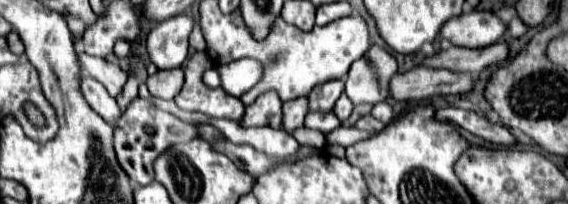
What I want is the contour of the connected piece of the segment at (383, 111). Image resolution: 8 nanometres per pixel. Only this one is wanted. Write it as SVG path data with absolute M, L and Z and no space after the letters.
M376 103L374 109L372 109L372 117L380 119L382 123L388 123L394 117L394 111L392 111L392 107L388 103Z

